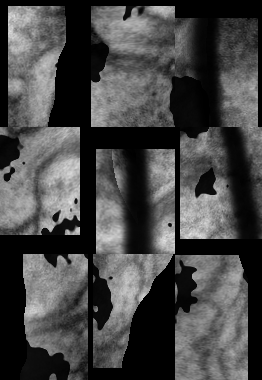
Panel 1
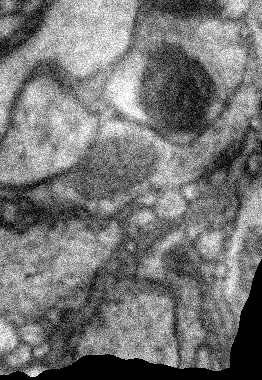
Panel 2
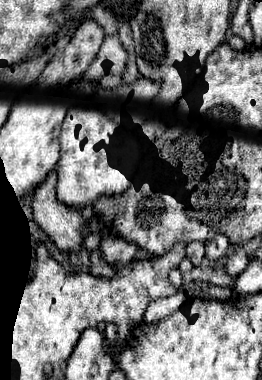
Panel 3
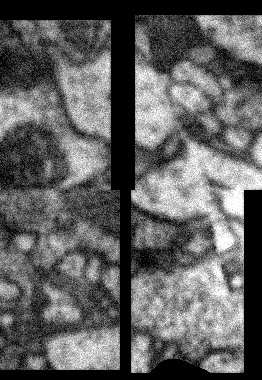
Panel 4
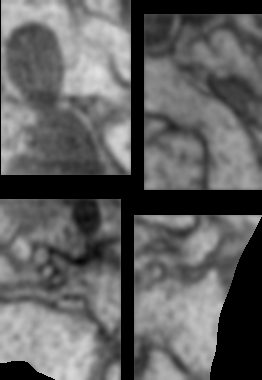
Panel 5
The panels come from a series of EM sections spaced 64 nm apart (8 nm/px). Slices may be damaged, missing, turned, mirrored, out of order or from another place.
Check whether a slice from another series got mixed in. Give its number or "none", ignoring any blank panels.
none

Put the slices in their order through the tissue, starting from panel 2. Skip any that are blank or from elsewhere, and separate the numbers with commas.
2, 4, 1, 5, 3

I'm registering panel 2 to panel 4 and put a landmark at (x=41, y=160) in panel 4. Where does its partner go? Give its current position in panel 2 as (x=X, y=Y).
(x=158, y=80)

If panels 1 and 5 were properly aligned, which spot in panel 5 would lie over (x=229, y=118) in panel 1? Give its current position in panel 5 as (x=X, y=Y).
(x=27, y=169)

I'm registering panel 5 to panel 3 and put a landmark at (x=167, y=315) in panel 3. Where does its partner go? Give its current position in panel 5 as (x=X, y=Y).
(x=65, y=311)

